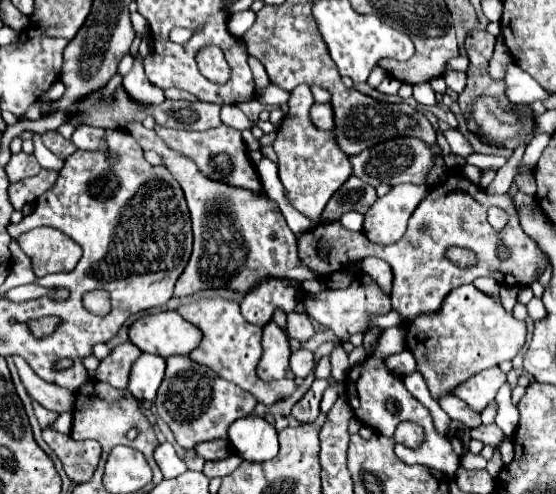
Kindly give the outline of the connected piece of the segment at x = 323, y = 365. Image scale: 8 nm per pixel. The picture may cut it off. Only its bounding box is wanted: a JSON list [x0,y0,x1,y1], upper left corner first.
[314,357,336,385]

